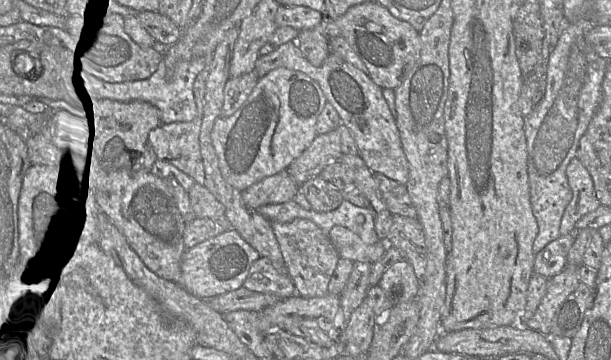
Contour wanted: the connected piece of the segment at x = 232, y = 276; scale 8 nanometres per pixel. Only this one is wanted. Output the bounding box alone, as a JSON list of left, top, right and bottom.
[180,229,260,299]

